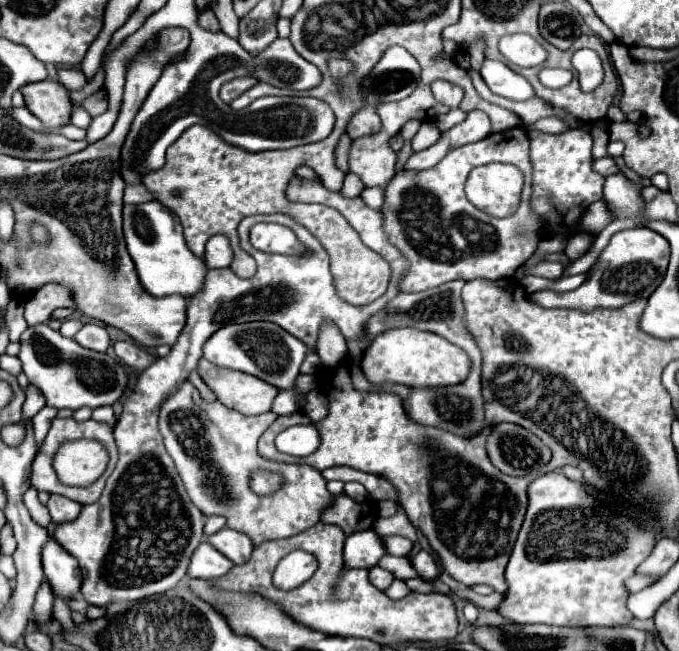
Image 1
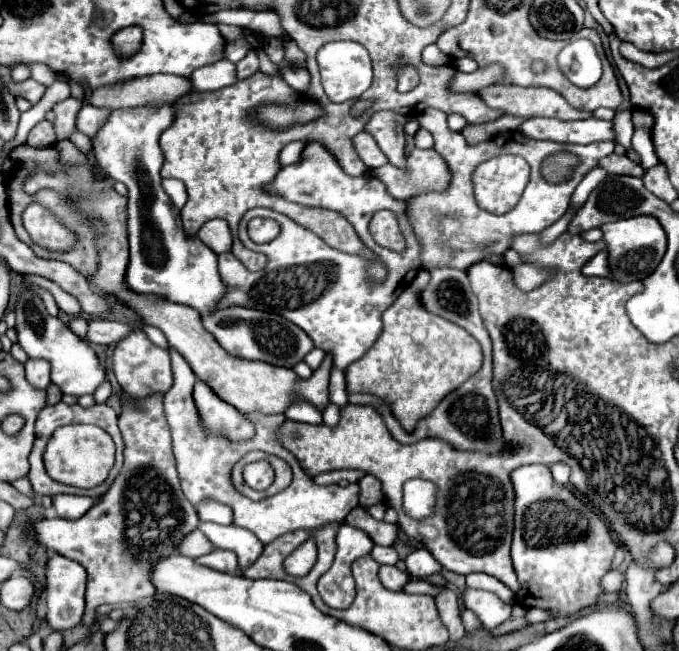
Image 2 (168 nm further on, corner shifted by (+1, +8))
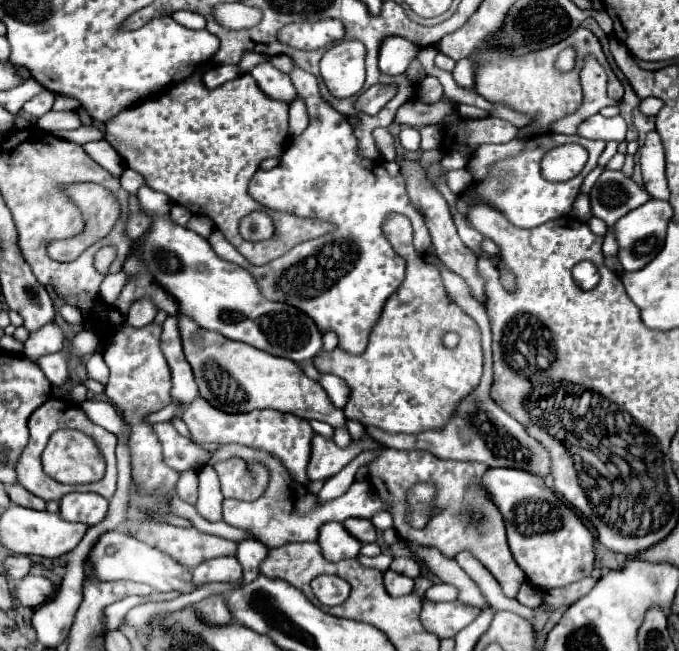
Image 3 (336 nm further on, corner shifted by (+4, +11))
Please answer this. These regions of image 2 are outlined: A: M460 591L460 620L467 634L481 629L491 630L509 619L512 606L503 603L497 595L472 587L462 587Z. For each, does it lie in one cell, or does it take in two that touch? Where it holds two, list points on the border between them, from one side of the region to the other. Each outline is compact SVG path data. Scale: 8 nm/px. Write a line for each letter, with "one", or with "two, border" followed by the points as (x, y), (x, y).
A: two, border (462, 607), (468, 608), (477, 617), (481, 625)

